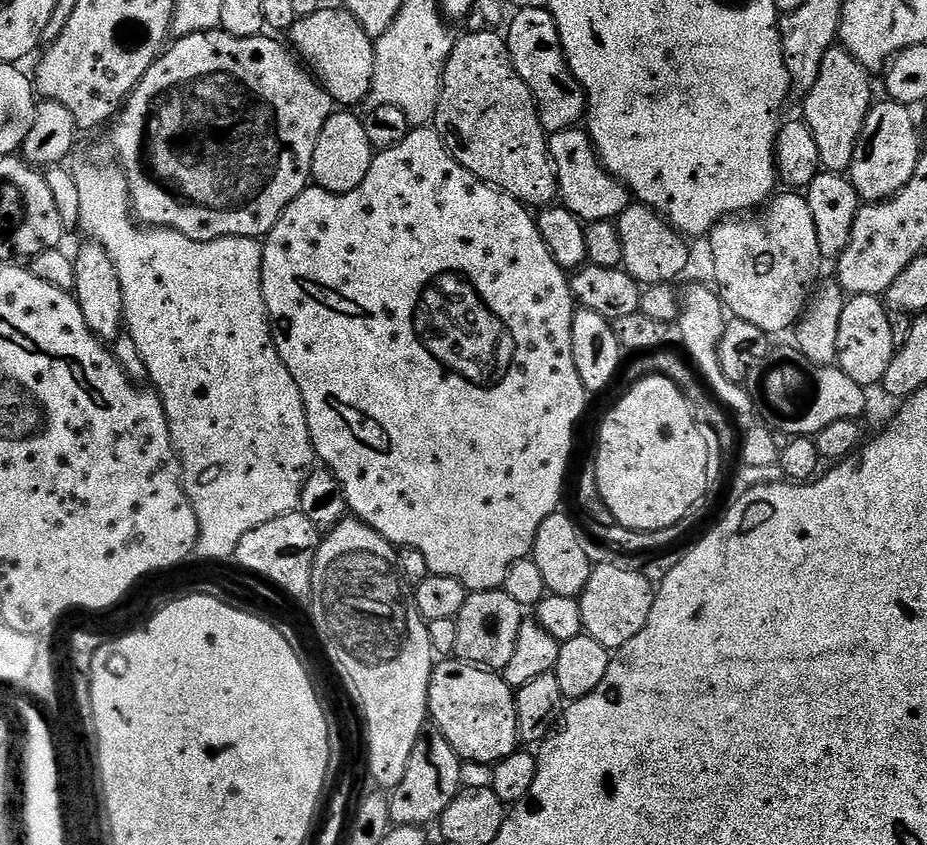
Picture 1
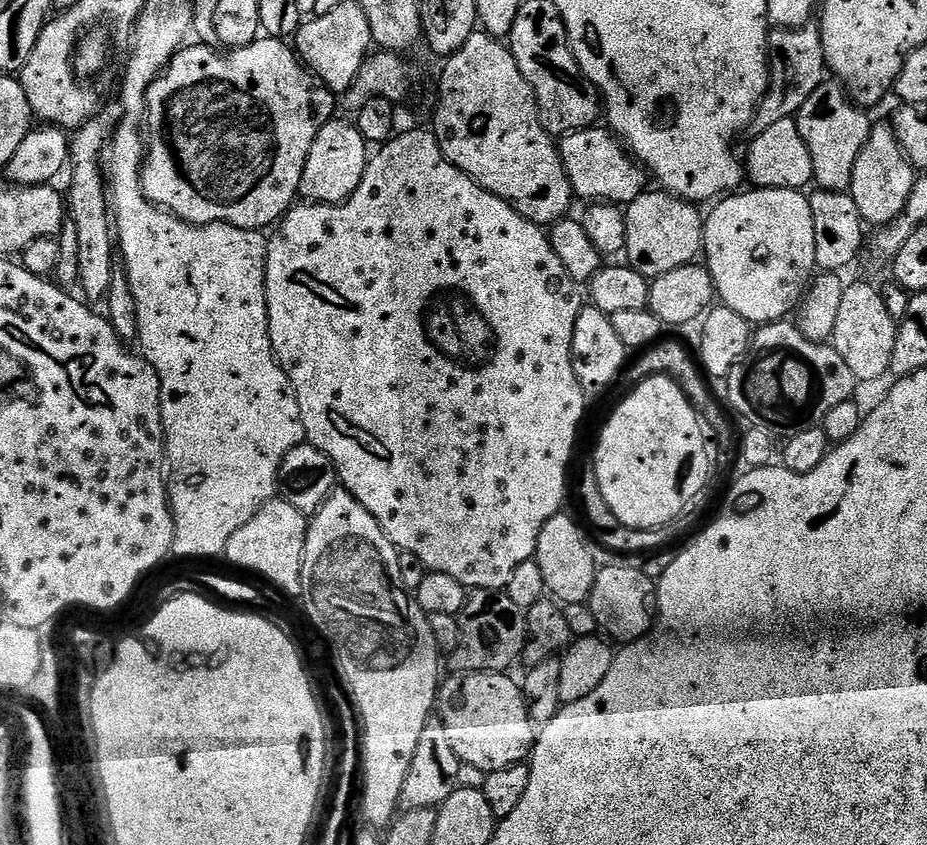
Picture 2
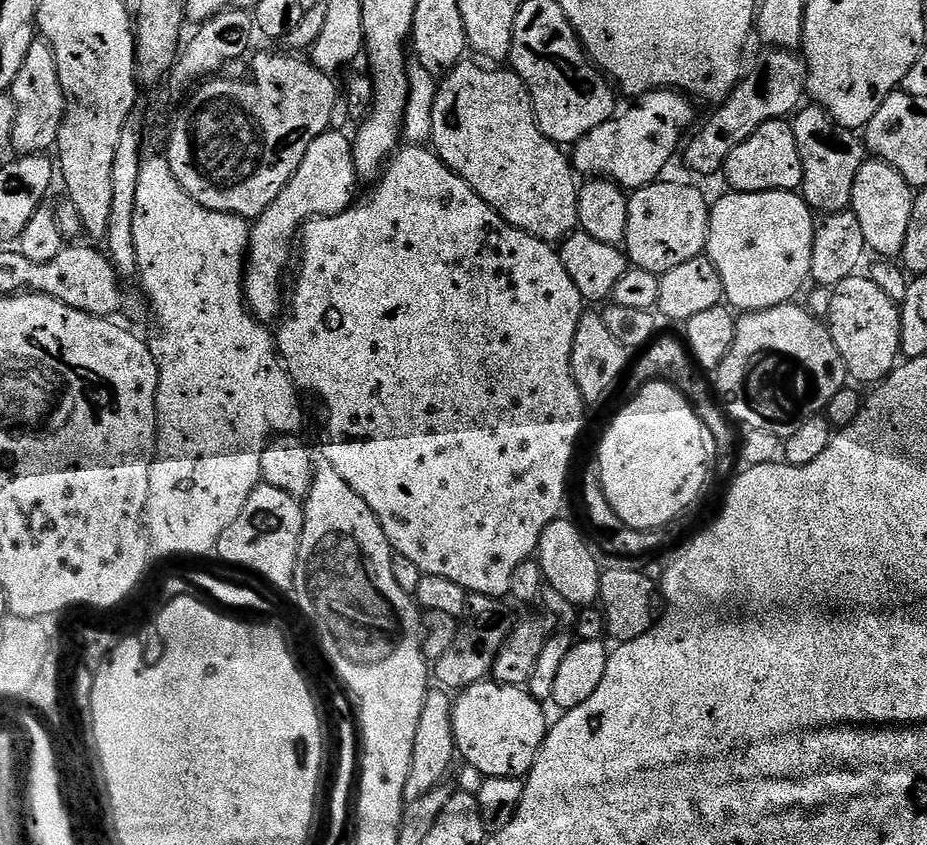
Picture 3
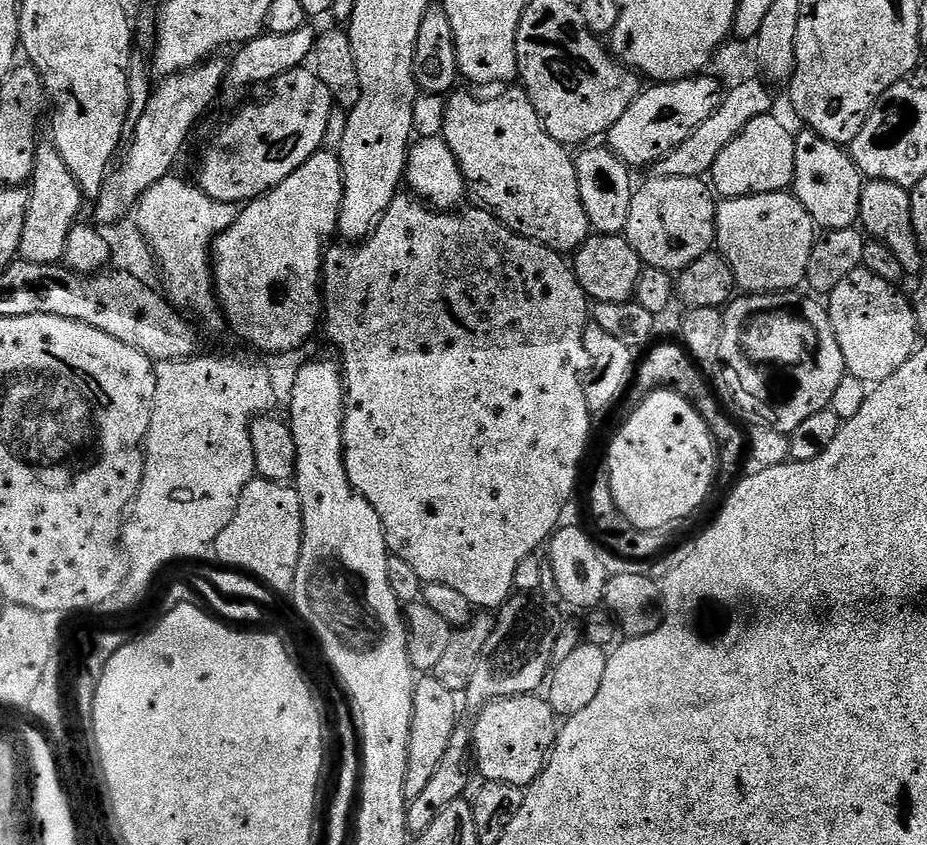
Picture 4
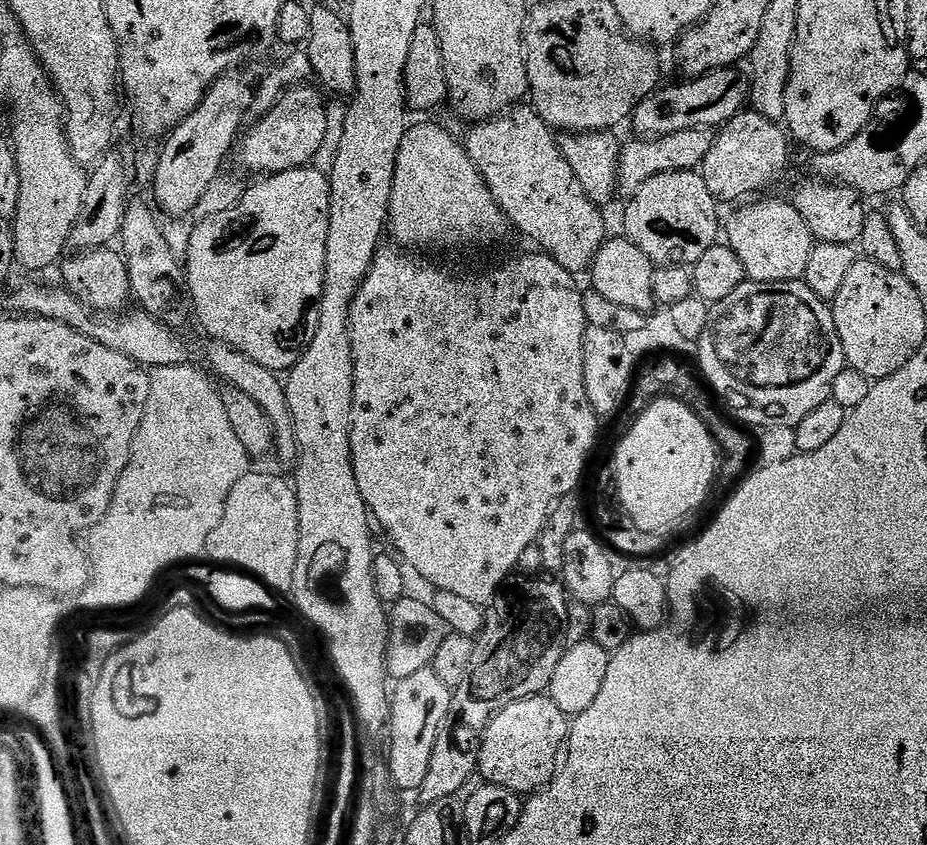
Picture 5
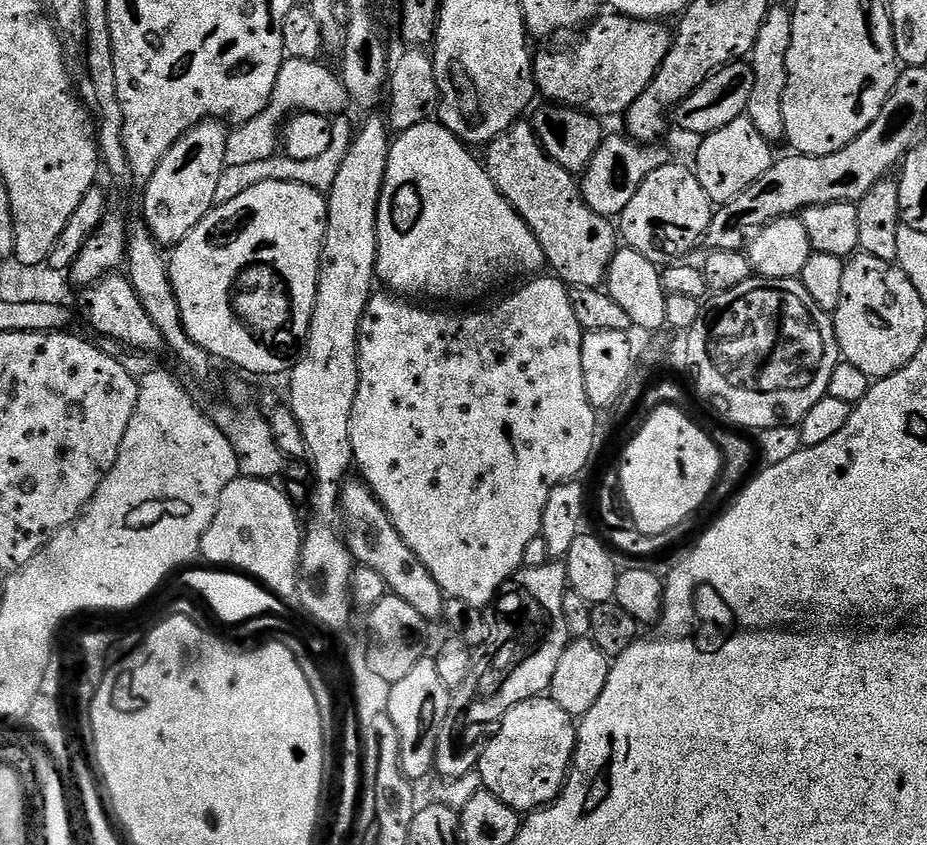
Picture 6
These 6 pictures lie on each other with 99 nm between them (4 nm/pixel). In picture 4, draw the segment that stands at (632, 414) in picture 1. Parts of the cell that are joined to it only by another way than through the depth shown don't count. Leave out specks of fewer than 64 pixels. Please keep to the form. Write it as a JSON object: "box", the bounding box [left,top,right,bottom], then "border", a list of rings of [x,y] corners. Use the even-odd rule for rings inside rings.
{"box":[607,390,718,530],"border":[[[671,390],[647,393],[644,400],[632,412],[632,417],[620,428],[620,433],[608,448],[607,487],[612,489],[615,511],[626,517],[635,528],[654,530],[667,524],[675,525],[704,504],[712,479],[718,476],[716,441],[707,422],[685,396]]]}

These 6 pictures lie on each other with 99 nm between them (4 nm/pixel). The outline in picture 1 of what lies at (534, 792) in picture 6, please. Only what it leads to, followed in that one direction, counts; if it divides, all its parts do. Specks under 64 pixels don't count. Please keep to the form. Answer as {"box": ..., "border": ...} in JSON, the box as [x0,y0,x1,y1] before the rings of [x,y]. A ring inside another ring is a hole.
{"box":[428,658,521,766],"border":[[[444,658],[433,667],[428,691],[428,714],[434,727],[442,733],[446,742],[450,742],[450,746],[454,746],[457,756],[464,762],[495,766],[501,760],[514,755],[521,743],[515,691],[504,681],[499,671],[479,668],[465,660]]]}

